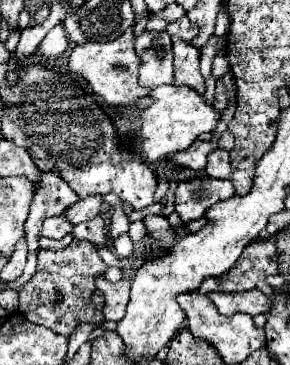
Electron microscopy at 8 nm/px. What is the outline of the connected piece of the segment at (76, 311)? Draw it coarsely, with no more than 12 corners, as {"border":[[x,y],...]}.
{"border":[[90,241],[40,249],[18,311],[70,337],[102,323],[90,303],[106,269]]}

